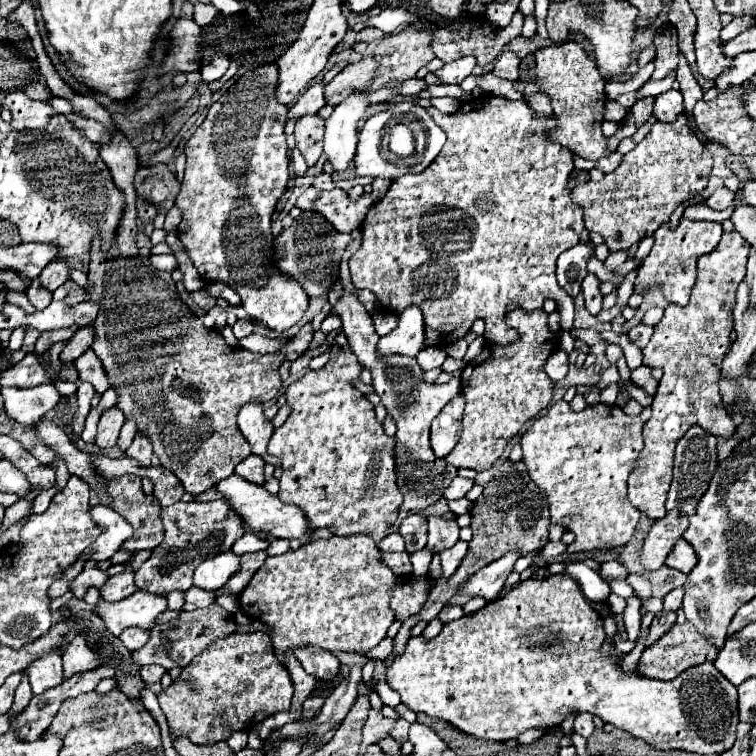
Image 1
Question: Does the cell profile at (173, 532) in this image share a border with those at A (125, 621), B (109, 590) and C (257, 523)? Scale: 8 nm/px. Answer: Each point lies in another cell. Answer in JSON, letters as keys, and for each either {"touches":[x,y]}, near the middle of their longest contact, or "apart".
{"A":{"touches":[151,593]},"B":{"touches":[134,582]},"C":{"touches":[232,510]}}

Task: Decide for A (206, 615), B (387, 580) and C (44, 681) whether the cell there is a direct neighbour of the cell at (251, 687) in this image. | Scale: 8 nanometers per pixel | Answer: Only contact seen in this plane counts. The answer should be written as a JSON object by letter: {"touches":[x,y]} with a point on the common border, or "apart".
{"A":{"touches":[208,645]},"B":{"touches":[272,646]},"C":"apart"}

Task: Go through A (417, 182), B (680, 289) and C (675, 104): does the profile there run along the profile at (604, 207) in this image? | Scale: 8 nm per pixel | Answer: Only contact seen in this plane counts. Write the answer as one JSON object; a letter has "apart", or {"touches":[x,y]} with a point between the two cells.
{"A":{"touches":[581,208]},"B":{"touches":[659,227]},"C":{"touches":[670,121]}}

